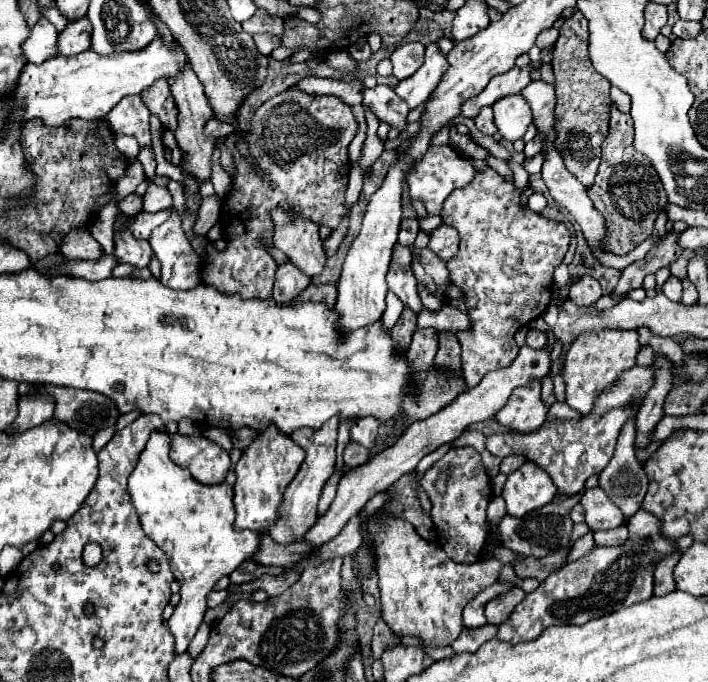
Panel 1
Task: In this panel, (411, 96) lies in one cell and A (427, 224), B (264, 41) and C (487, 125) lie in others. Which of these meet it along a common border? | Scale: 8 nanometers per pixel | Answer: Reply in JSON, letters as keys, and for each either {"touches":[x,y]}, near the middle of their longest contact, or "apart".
{"A":"apart","B":"apart","C":"apart"}

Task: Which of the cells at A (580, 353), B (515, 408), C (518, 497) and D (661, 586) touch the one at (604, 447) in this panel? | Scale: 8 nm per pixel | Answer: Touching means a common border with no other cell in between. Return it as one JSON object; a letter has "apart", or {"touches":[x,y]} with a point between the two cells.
{"A":{"touches":[605,389]},"B":{"touches":[527,431]},"C":{"touches":[546,473]},"D":"apart"}

